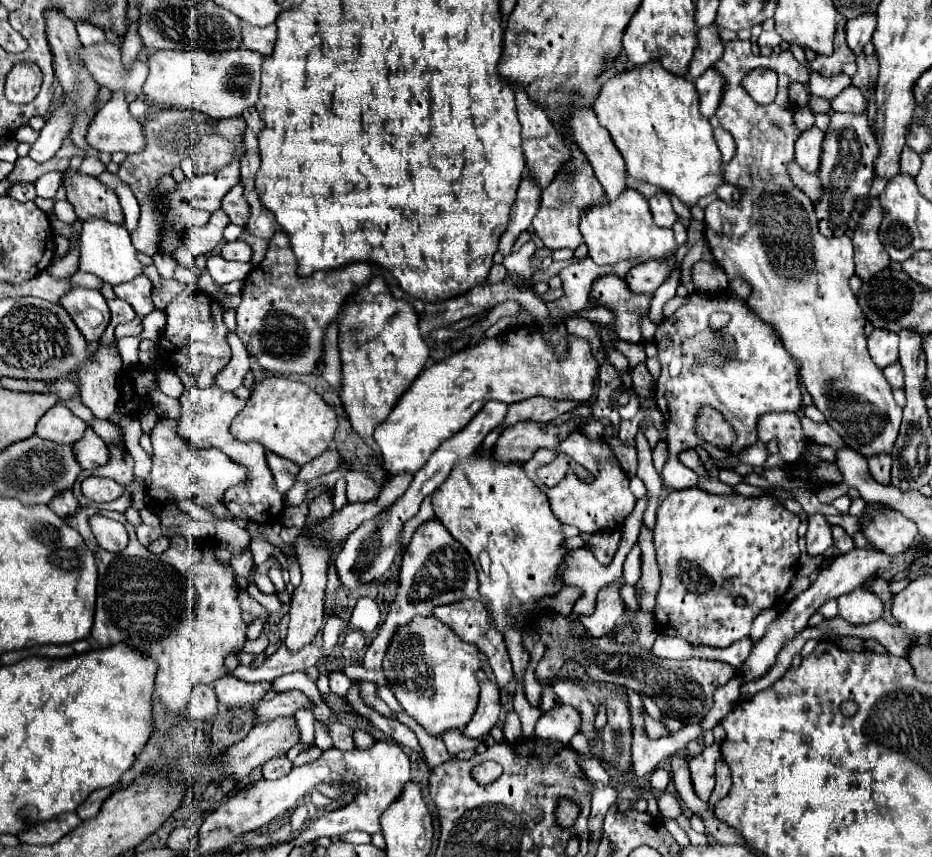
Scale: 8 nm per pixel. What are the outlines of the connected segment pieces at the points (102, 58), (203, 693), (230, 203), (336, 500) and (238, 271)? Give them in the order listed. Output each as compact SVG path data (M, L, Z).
M104 41L96 47L82 47L80 59L88 63L88 71L92 71L92 77L98 85L108 87L110 91L124 91L134 93L138 99L144 97L142 85L146 81L148 61L134 59L132 67L126 69L122 63L122 47Z
M194 687L188 707L188 717L194 721L210 721L218 713L214 687Z
M238 183L222 199L222 209L226 211L226 215L230 217L230 221L236 223L236 225L244 225L244 219L248 219L248 205L244 203L242 191L244 189Z
M340 478L334 487L333 506L335 510L339 510L348 503L346 499L346 480Z
M210 255L206 261L206 269L218 285L224 285L224 283L232 283L236 279L238 281L246 279L252 265L250 263L228 263L220 255Z

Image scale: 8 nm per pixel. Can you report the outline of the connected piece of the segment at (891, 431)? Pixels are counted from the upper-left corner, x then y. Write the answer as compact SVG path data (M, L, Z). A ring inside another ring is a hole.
M750 41L724 43L724 55L714 65L714 69L720 71L726 79L724 99L716 111L716 117L720 119L722 127L728 133L732 133L736 141L736 155L728 165L724 165L724 179L734 187L742 187L744 195L736 205L726 205L724 201L718 199L706 207L704 237L710 245L710 251L716 263L724 269L728 283L732 283L734 279L742 279L750 285L752 291L744 299L746 305L762 321L772 323L774 331L784 343L784 349L800 365L802 385L808 389L808 393L814 399L814 405L826 415L828 425L842 437L842 441L852 449L860 451L868 459L876 455L890 455L900 431L902 409L896 405L892 389L888 387L888 381L882 375L882 369L872 363L866 349L866 335L864 335L866 315L858 311L858 301L848 287L848 281L854 275L852 239L848 237L826 239L824 235L820 235L812 201L792 183L792 179L786 173L786 165L794 159L794 141L800 135L800 131L792 123L794 105L788 99L786 87L792 81L808 83L808 69L794 59L792 51L756 55L752 51ZM756 67L770 67L778 73L778 95L770 105L758 105L742 87L742 79Z

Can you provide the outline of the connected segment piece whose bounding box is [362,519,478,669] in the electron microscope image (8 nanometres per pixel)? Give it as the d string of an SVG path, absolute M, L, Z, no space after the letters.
M430 519L422 523L422 527L418 527L418 531L412 535L412 541L402 555L398 595L390 607L390 613L380 625L376 639L368 647L362 665L366 669L380 669L382 659L398 627L408 625L418 615L430 617L436 607L458 603L460 599L474 597L476 593L478 593L478 579L468 551L452 535L448 535L448 531L438 519Z

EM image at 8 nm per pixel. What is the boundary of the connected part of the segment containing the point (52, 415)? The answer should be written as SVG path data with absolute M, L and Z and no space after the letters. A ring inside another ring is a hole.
M56 403L48 413L44 413L36 427L38 437L54 443L76 443L84 431L86 423L62 403Z

